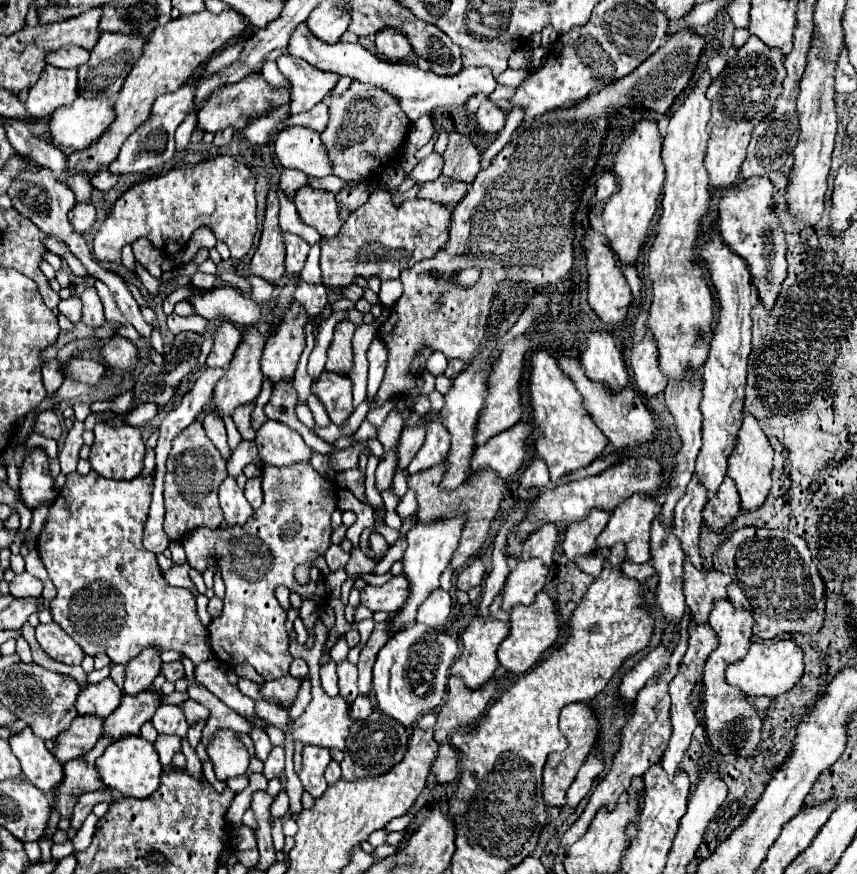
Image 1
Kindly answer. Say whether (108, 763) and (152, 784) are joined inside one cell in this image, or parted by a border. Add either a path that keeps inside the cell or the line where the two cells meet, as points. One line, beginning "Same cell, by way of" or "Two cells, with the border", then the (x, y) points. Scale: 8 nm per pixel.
Same cell, by way of (133, 775)

